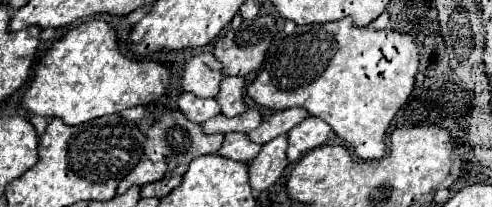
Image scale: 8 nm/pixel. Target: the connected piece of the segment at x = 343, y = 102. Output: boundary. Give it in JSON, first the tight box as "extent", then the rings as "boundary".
{"extent":[248,17,420,159],"boundary":[[[350,17],[346,19],[340,19],[340,21],[330,21],[330,23],[320,23],[320,25],[302,25],[296,29],[296,33],[292,35],[286,35],[284,31],[280,31],[274,39],[274,43],[270,45],[268,53],[266,53],[266,59],[262,63],[262,69],[256,77],[256,81],[248,87],[248,95],[262,107],[268,107],[272,111],[282,111],[282,109],[288,109],[288,107],[304,107],[310,111],[310,115],[314,117],[320,117],[324,119],[334,131],[338,137],[342,137],[344,141],[348,141],[350,149],[356,153],[356,157],[360,159],[382,159],[388,155],[388,145],[386,145],[386,131],[390,127],[390,121],[394,119],[394,115],[398,113],[398,109],[406,103],[406,99],[410,97],[410,93],[414,91],[416,87],[416,73],[418,73],[418,61],[420,61],[420,47],[418,43],[414,41],[412,35],[408,33],[400,33],[396,29],[372,29],[372,27],[356,27],[352,23]]]}

